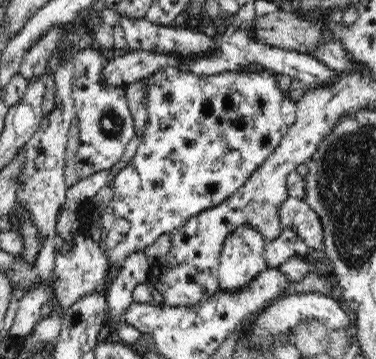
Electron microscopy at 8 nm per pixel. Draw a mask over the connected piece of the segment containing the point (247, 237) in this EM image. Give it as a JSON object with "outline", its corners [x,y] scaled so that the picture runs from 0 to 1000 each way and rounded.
{"outline":[[[641,627],[614,643],[593,677],[580,738],[580,780],[588,805],[641,805],[673,783],[689,755],[710,749],[699,724],[707,663],[689,641]]]}

